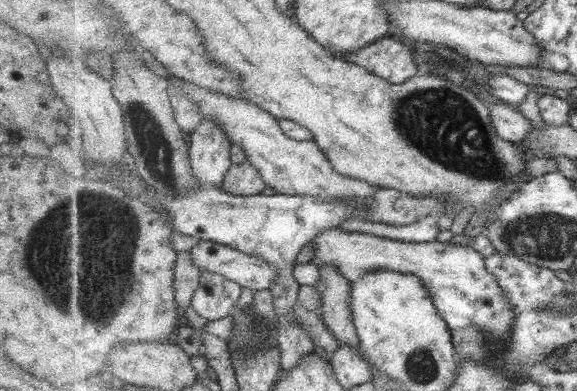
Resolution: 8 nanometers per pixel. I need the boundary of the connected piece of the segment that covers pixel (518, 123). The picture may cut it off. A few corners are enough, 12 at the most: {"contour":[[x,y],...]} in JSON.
{"contour":[[508,103],[487,105],[497,135],[520,146],[533,129]]}

